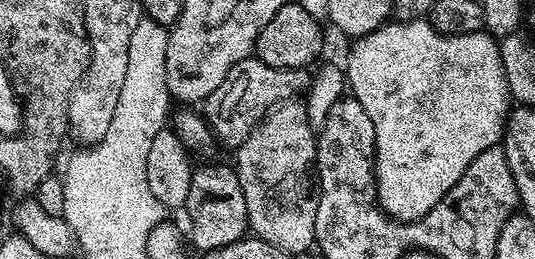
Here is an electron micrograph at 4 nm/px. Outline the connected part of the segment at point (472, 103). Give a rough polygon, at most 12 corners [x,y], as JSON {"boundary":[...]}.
{"boundary":[[495,36],[356,38],[379,208],[415,223],[503,137]]}

